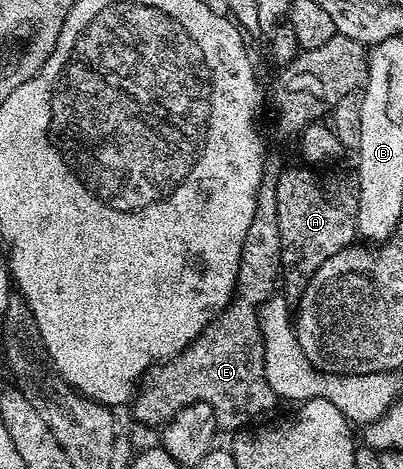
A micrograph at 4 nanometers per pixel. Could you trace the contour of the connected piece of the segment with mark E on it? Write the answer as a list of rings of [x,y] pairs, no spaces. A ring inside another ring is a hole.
[[[269,172],[257,189],[255,216],[251,220],[251,228],[247,228],[247,240],[243,240],[233,301],[183,353],[154,366],[145,375],[143,389],[131,403],[134,416],[143,425],[164,427],[183,408],[202,402],[213,410],[222,431],[237,432],[256,423],[260,414],[272,408],[275,395],[264,375],[264,342],[257,323],[257,309],[275,294],[273,285],[278,285],[280,272],[277,174]],[[176,386],[182,386],[185,390],[173,390]]]

